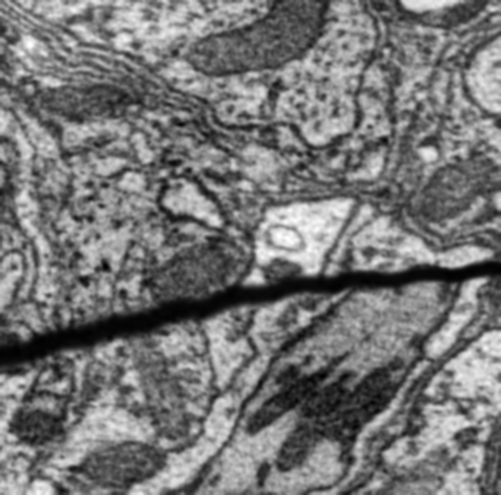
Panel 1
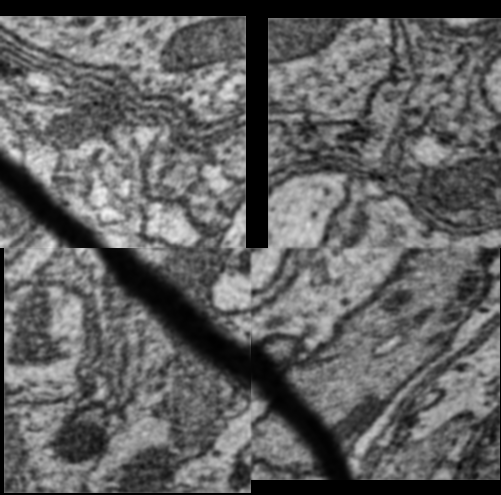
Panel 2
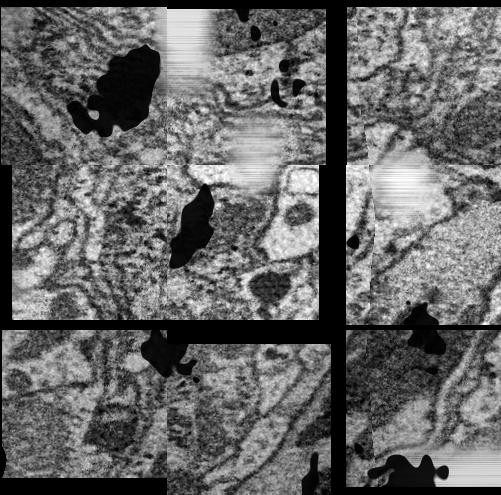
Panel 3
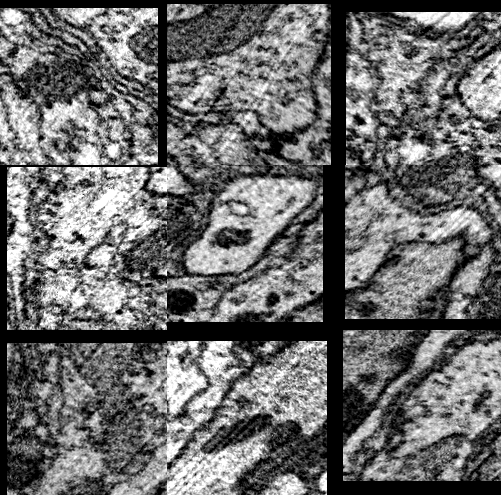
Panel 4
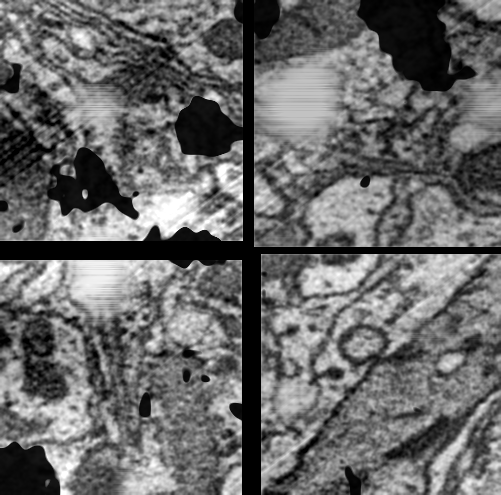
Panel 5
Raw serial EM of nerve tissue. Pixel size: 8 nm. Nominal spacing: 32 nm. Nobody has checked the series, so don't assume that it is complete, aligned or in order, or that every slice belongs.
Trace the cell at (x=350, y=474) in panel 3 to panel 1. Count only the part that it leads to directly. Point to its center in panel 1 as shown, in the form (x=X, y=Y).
(x=295, y=431)

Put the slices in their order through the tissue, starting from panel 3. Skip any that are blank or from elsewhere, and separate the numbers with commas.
3, 1, 4, 2, 5

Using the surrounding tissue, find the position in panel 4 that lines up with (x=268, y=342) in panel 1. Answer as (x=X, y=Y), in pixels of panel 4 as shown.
(x=216, y=374)

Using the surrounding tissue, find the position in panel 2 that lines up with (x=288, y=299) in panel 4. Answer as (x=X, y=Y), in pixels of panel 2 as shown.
(x=327, y=309)

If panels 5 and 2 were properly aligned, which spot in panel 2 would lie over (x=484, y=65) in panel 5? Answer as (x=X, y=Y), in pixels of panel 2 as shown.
(x=448, y=74)

